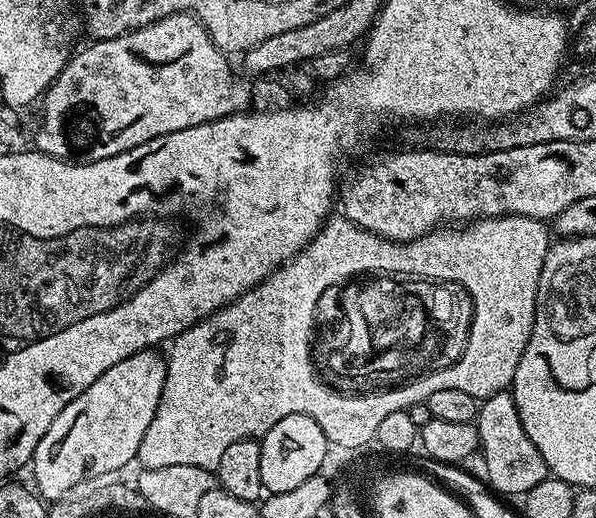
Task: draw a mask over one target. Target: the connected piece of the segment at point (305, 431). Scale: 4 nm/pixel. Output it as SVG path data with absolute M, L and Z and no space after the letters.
M302 414L283 416L283 420L279 420L279 424L275 424L275 428L268 430L260 439L260 443L259 473L269 494L291 492L291 488L299 488L303 480L319 474L323 454L331 448L323 428L319 428L311 416Z

